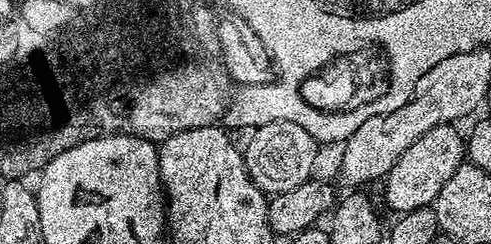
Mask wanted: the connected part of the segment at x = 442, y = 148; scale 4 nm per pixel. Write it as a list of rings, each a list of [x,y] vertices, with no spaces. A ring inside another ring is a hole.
[[[456,124],[434,126],[434,130],[426,130],[402,158],[394,165],[383,181],[384,200],[396,211],[403,214],[410,210],[427,208],[438,198],[442,186],[450,182],[454,170],[458,170],[466,160],[466,140],[459,132]]]

